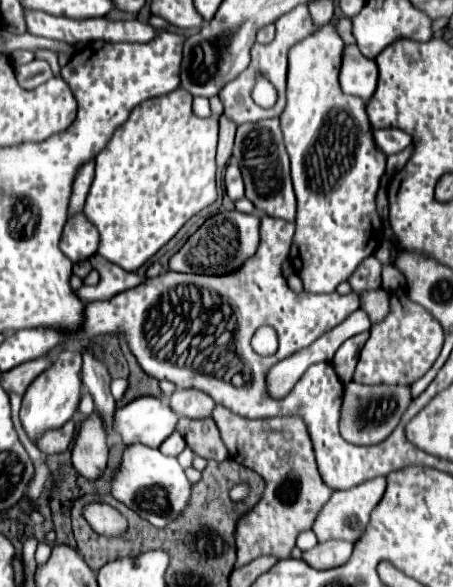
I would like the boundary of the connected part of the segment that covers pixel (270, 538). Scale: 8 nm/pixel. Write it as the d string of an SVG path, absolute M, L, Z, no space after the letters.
M220 405L214 407L212 419L220 429L230 457L266 481L260 503L236 525L236 567L244 567L244 563L260 555L278 555L278 559L290 557L298 533L312 527L316 513L332 495L332 489L320 479L304 421L296 415L250 421Z

